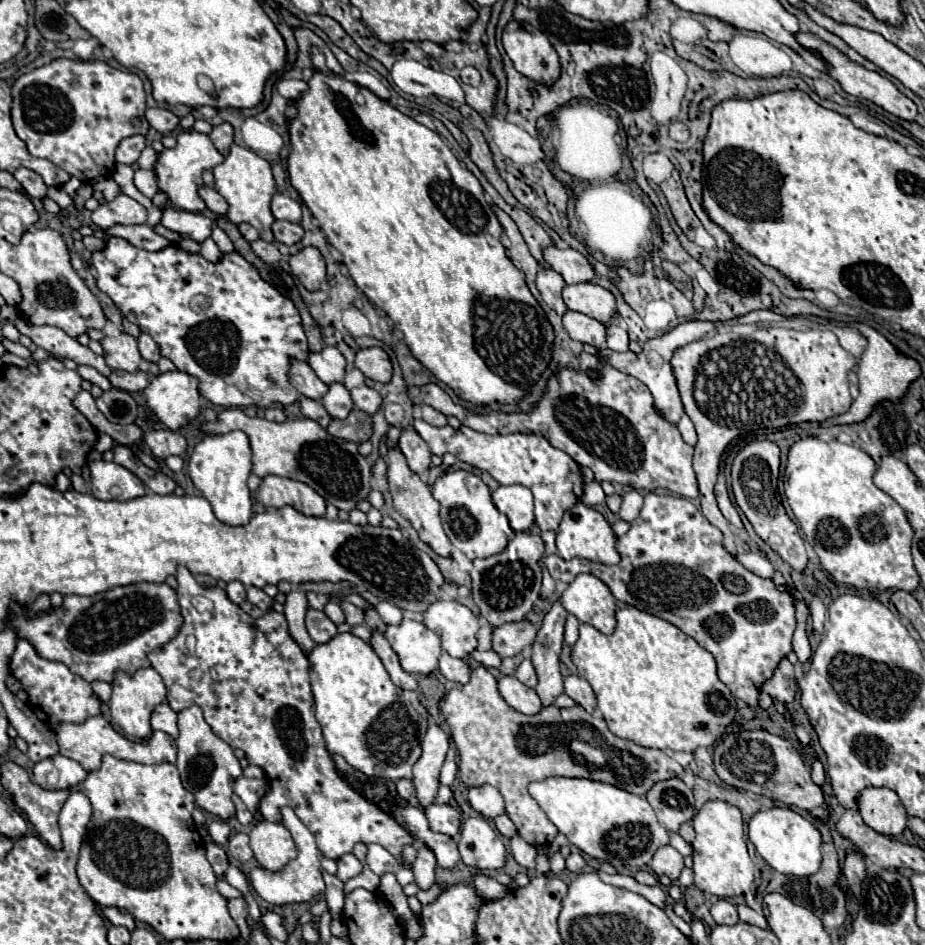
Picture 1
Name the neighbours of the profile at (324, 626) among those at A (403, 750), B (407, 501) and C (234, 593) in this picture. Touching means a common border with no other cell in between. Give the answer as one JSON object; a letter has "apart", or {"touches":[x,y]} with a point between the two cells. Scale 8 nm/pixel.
{"A":{"touches":[327,641]},"B":"apart","C":"apart"}

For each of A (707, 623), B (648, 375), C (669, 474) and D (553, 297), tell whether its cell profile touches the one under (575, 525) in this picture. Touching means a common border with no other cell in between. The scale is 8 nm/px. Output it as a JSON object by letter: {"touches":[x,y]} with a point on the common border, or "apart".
{"A":{"touches":[594,560]},"B":"apart","C":"apart","D":"apart"}

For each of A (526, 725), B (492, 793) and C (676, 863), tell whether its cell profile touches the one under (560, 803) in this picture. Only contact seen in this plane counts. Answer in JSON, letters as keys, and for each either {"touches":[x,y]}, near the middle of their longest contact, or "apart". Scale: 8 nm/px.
{"A":{"touches":[577,778]},"B":"apart","C":{"touches":[655,852]}}

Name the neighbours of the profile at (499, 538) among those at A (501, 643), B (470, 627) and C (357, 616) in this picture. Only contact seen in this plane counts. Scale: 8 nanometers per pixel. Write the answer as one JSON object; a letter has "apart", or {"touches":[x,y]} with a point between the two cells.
{"A":"apart","B":"apart","C":"apart"}

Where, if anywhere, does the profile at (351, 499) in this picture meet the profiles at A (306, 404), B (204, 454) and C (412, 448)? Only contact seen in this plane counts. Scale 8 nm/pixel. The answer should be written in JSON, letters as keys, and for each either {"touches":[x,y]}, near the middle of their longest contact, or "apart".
{"A":{"touches":[315,421]},"B":{"touches":[247,438]},"C":"apart"}

